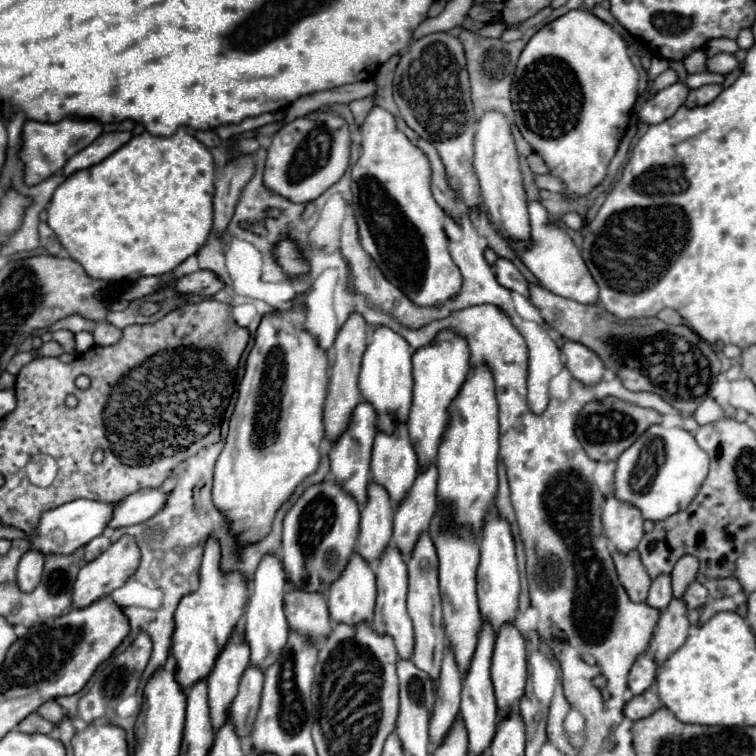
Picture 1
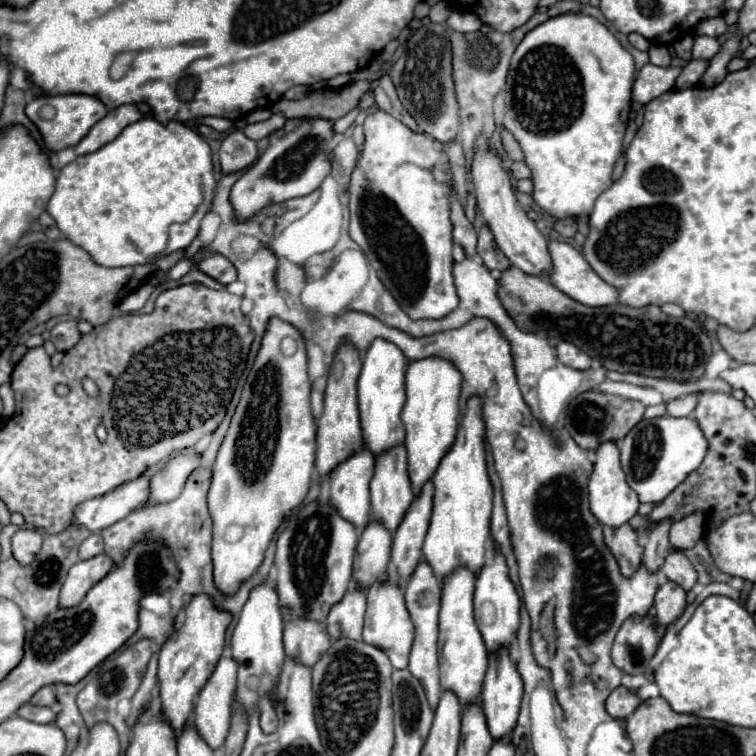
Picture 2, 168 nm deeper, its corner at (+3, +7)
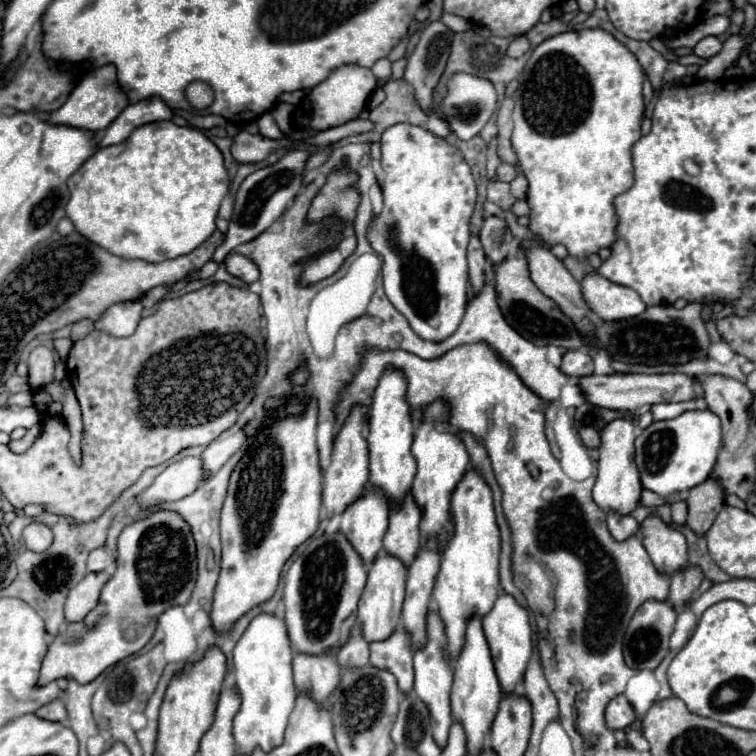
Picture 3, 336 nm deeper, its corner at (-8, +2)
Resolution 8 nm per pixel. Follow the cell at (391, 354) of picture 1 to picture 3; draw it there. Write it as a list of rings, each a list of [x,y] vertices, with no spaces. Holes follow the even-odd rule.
[[[386,368],[378,380],[368,414],[368,446],[370,446],[370,482],[380,486],[390,500],[402,500],[412,486],[416,474],[416,460],[410,452],[414,438],[414,424],[410,418],[410,404],[406,398],[406,374],[398,368]]]

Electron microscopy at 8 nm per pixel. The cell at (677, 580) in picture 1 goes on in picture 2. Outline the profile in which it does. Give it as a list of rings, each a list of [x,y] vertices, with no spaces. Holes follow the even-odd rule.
[[[695,511],[675,521],[669,531],[671,545],[675,549],[691,549],[703,537],[703,525],[705,525],[705,513],[701,511]]]

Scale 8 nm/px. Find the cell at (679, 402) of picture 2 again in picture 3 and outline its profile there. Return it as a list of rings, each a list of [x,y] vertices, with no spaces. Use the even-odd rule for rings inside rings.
[[[676,402],[676,404],[654,404],[652,406],[652,414],[654,420],[670,420],[680,416],[686,410],[696,410],[696,402]]]

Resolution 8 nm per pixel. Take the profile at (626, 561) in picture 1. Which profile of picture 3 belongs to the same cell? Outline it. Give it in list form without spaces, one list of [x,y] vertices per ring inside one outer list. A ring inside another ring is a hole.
[[[614,512],[608,514],[608,530],[614,536],[614,540],[618,540],[618,542],[624,542],[624,540],[636,536],[638,528],[640,528],[640,524],[632,516],[618,516]]]

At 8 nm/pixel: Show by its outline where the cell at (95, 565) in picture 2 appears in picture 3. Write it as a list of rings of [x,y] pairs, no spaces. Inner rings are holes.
[[[90,572],[86,574],[68,594],[66,598],[66,620],[68,622],[80,622],[96,604],[100,598],[102,586],[110,580],[110,574],[106,572]]]

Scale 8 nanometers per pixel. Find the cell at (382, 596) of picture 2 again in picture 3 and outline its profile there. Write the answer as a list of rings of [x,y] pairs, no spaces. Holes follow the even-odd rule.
[[[396,628],[386,640],[370,644],[370,664],[390,670],[404,694],[410,694],[414,682],[412,658],[412,642],[408,642],[408,634],[404,634],[400,628]]]

